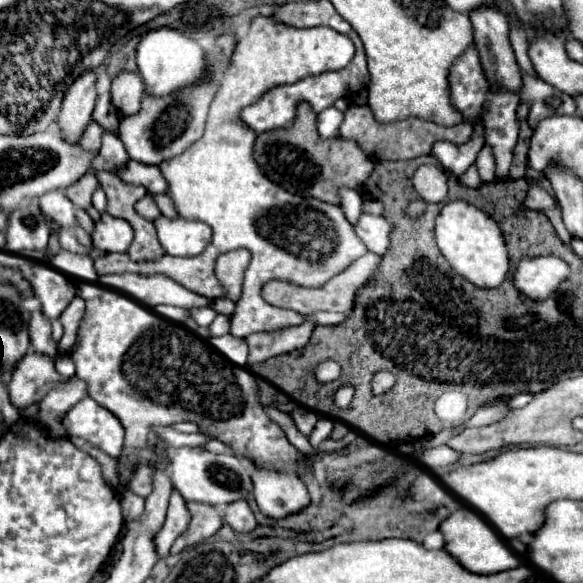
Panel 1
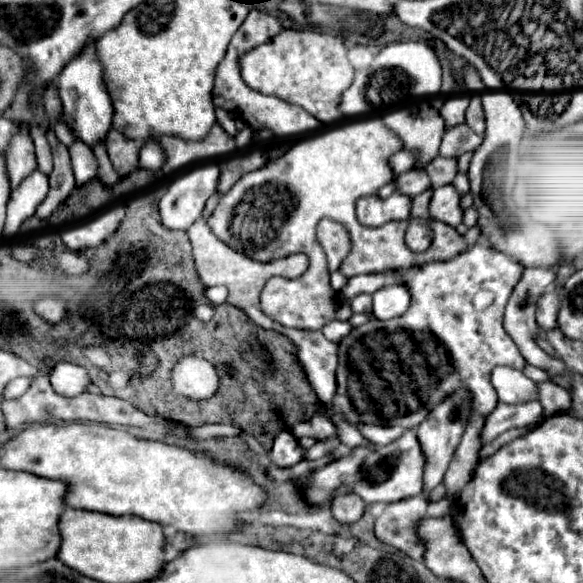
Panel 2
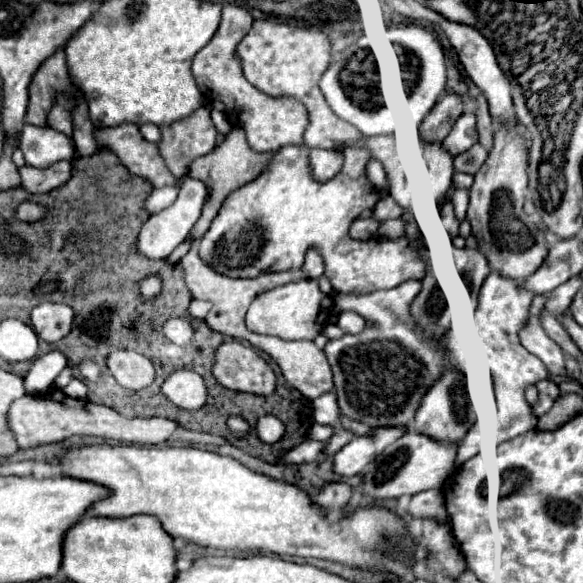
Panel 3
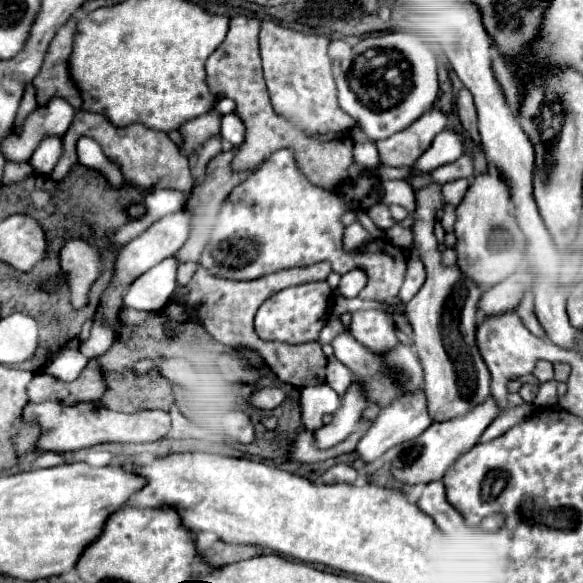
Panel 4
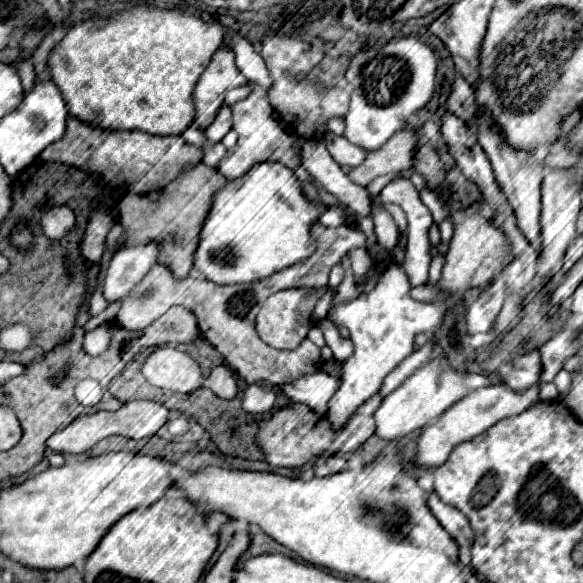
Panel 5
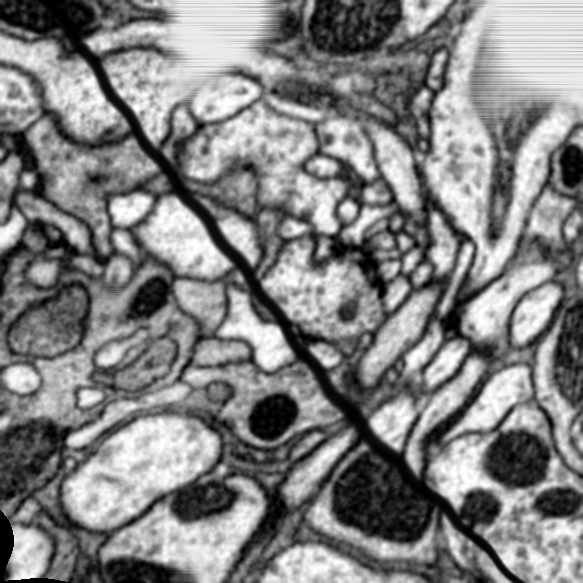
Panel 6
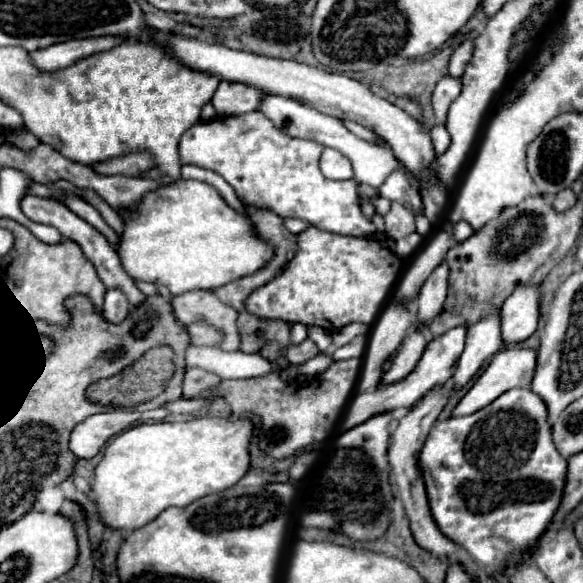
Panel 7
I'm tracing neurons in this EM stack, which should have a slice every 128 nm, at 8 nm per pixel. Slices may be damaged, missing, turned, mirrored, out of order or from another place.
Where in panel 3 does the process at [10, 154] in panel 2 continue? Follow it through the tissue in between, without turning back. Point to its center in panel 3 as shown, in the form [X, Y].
[13, 31]

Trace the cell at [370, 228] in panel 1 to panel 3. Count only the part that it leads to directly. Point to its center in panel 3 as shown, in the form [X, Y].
[161, 235]

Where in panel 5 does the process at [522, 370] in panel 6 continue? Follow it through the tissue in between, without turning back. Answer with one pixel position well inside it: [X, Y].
[477, 412]

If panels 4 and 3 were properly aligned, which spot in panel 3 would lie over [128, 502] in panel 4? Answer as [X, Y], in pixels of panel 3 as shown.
[120, 504]

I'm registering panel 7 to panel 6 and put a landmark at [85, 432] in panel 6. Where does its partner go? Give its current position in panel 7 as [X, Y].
[87, 443]

